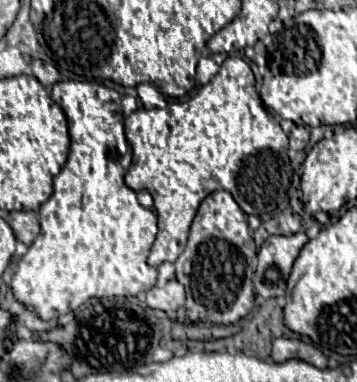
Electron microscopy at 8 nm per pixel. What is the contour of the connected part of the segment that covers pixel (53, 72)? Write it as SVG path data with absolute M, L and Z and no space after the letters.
M34 60L30 66L32 66L34 76L36 76L44 86L52 86L52 84L61 81L60 72L54 64L46 63L42 60Z

